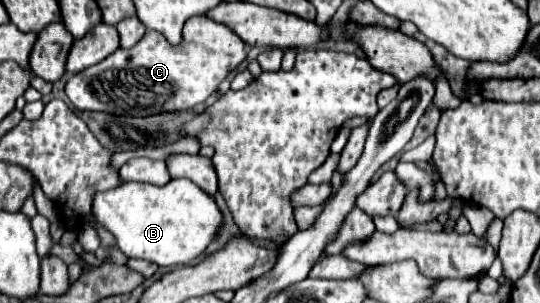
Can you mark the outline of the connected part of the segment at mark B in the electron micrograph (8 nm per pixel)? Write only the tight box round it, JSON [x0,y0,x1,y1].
[92,179,222,267]

